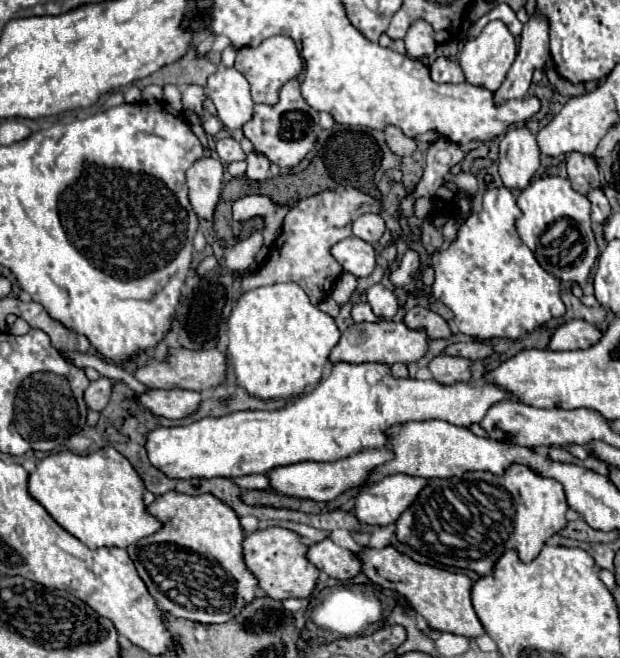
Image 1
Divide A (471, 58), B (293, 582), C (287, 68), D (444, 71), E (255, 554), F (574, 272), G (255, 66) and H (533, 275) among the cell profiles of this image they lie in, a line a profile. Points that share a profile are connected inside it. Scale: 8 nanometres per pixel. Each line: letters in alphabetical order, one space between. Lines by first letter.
A
B E
C G
D
F
H

